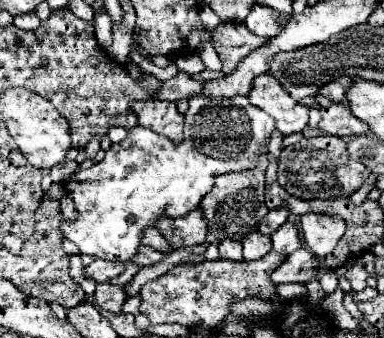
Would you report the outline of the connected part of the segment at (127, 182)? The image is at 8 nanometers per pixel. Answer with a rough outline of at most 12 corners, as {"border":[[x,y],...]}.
{"border":[[193,96],[185,138],[143,126],[67,180],[63,236],[133,260],[141,230],[249,170],[275,120]]}

